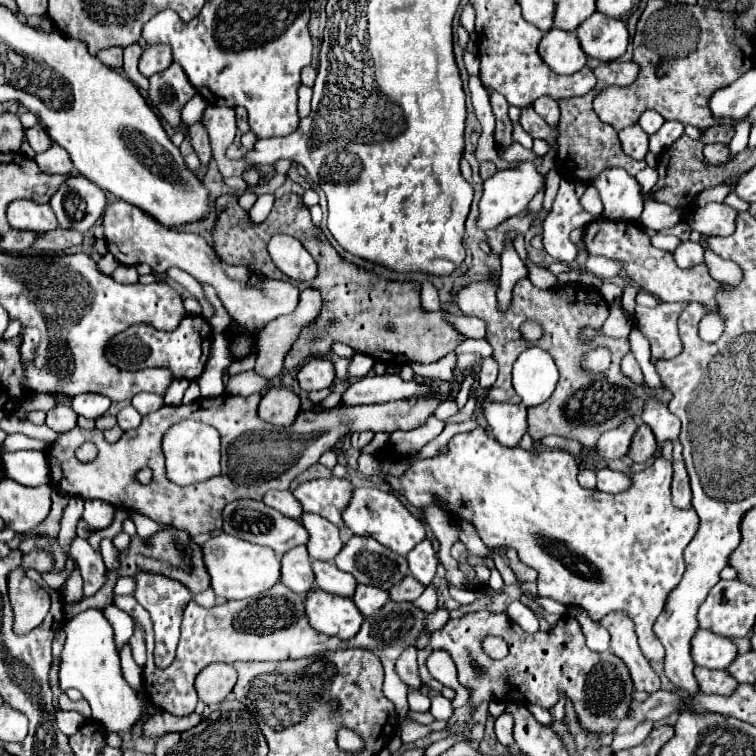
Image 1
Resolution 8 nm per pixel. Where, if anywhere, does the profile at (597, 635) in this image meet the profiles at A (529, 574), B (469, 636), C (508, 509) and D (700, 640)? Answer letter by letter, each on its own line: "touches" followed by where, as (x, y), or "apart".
A: apart
B: touches (585, 638)
C: touches (588, 613)
D: apart

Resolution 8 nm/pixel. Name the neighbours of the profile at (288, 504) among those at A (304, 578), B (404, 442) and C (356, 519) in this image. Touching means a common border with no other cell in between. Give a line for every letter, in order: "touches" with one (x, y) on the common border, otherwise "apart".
A: apart
B: apart
C: apart

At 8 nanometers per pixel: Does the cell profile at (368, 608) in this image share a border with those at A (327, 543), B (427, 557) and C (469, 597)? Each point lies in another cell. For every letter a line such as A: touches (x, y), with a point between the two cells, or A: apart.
A: apart
B: apart
C: apart

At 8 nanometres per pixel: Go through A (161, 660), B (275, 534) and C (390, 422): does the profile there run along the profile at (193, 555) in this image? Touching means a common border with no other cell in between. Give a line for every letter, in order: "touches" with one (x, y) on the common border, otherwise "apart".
A: touches (168, 578)
B: apart
C: touches (182, 530)

